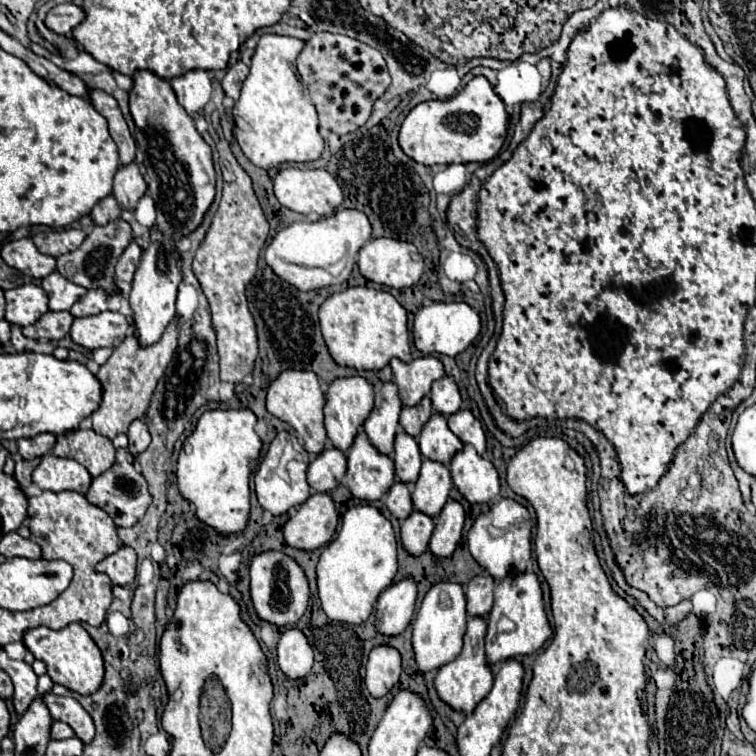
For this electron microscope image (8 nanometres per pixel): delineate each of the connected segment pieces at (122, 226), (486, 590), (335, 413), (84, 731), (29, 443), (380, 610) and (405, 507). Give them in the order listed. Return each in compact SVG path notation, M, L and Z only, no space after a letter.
M113 220L107 226L95 226L95 230L85 238L85 242L79 248L57 258L57 272L67 280L71 280L73 284L79 284L87 290L103 288L109 296L113 296L119 292L115 284L115 264L129 242L131 242L131 226L125 220Z
M475 576L467 588L465 588L465 598L467 598L467 614L469 616L481 616L485 618L493 606L493 586L495 580L491 576Z
M361 376L337 378L329 386L327 404L325 404L325 430L327 430L327 438L331 440L331 444L337 450L347 452L351 448L355 436L359 434L359 428L369 418L371 410L373 410L373 386L365 378L361 378Z
M49 692L43 698L53 720L61 720L69 724L75 730L75 736L83 744L89 744L93 740L95 736L93 718L83 710L83 706L73 696L55 696L53 692Z
M37 434L33 438L21 438L17 440L17 450L21 454L21 458L25 460L33 460L33 458L41 458L45 454L49 454L55 446L55 436L53 434Z
M411 578L391 584L381 592L375 606L375 630L383 636L399 636L409 626L417 600L417 586Z
M395 482L391 486L391 490L385 496L385 506L389 508L389 512L397 518L397 520L405 520L411 516L413 512L413 504L411 504L411 494L409 494L409 486L403 486L401 482Z

